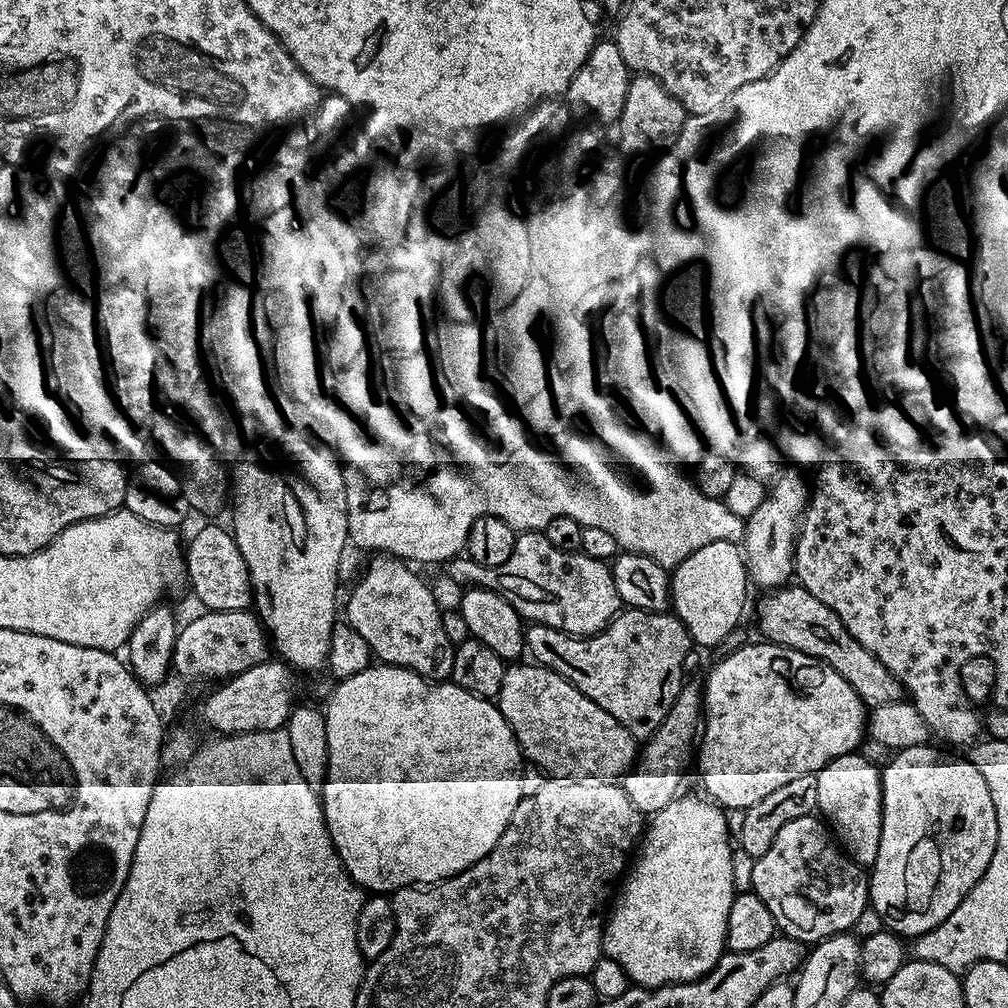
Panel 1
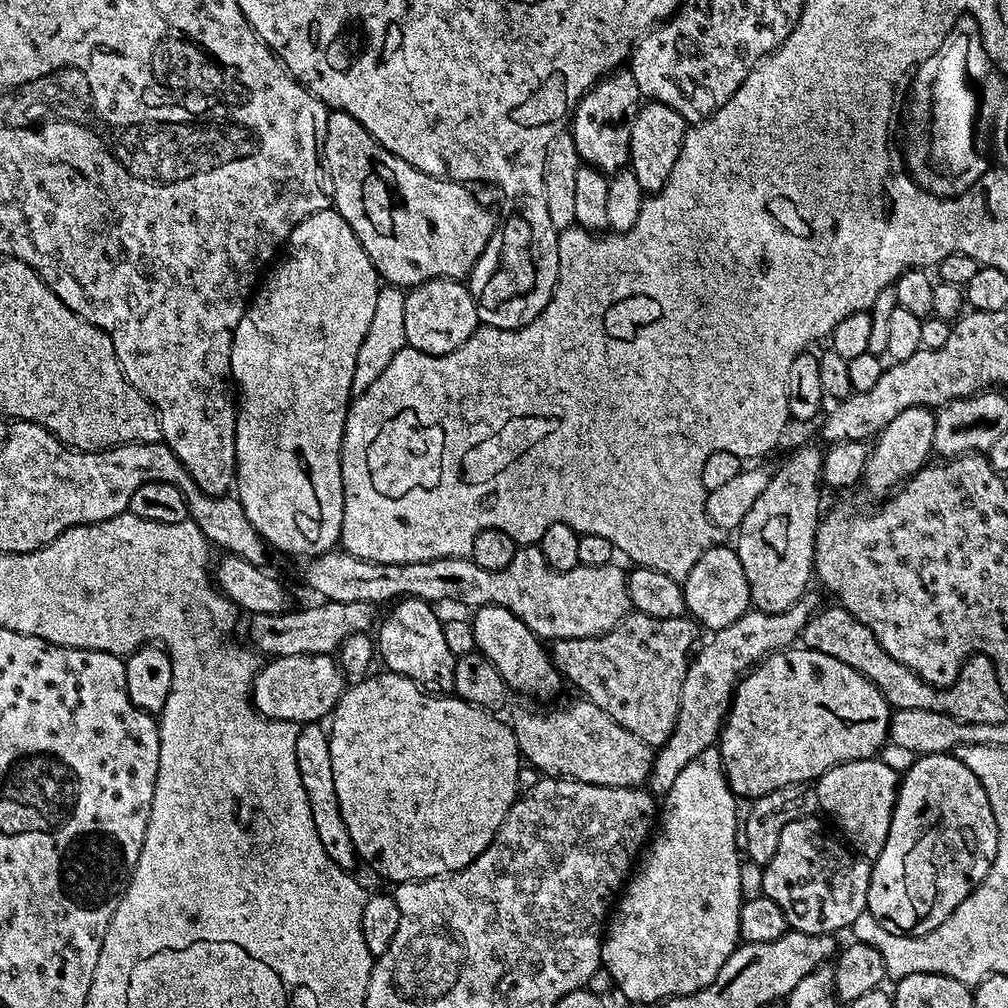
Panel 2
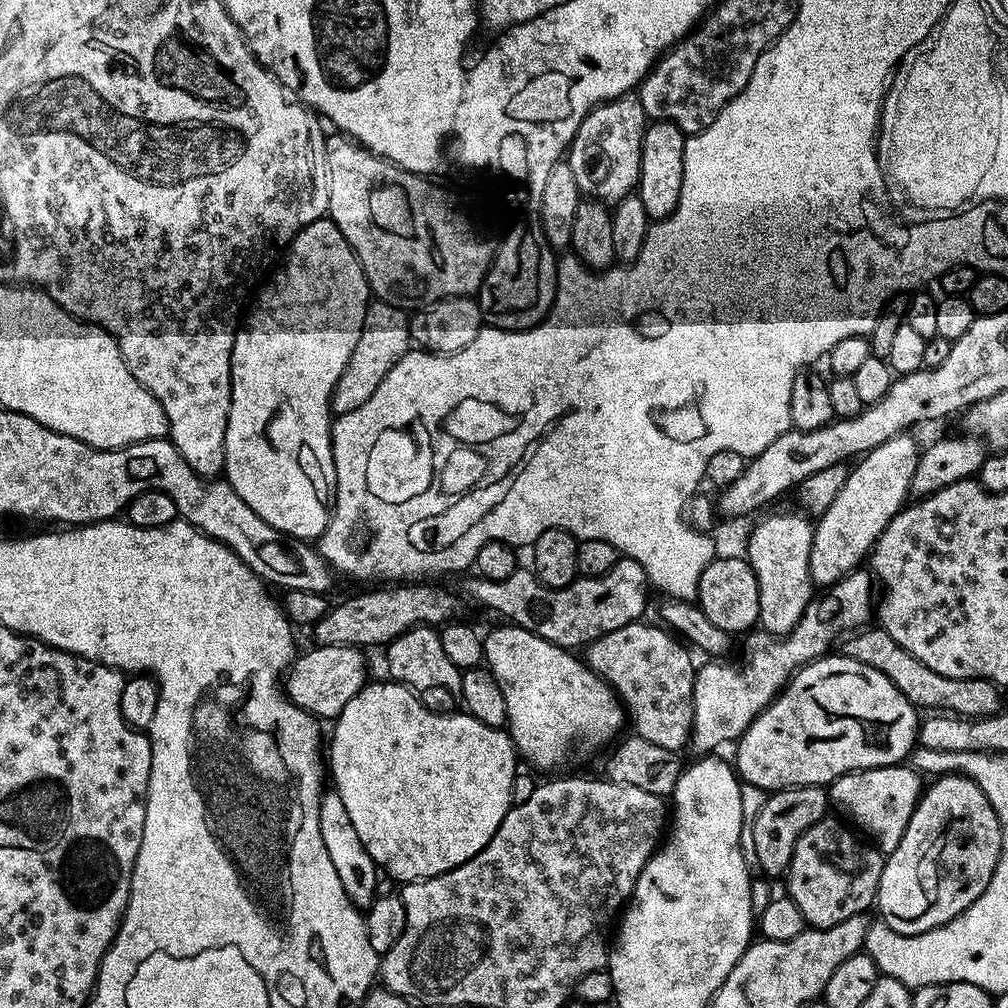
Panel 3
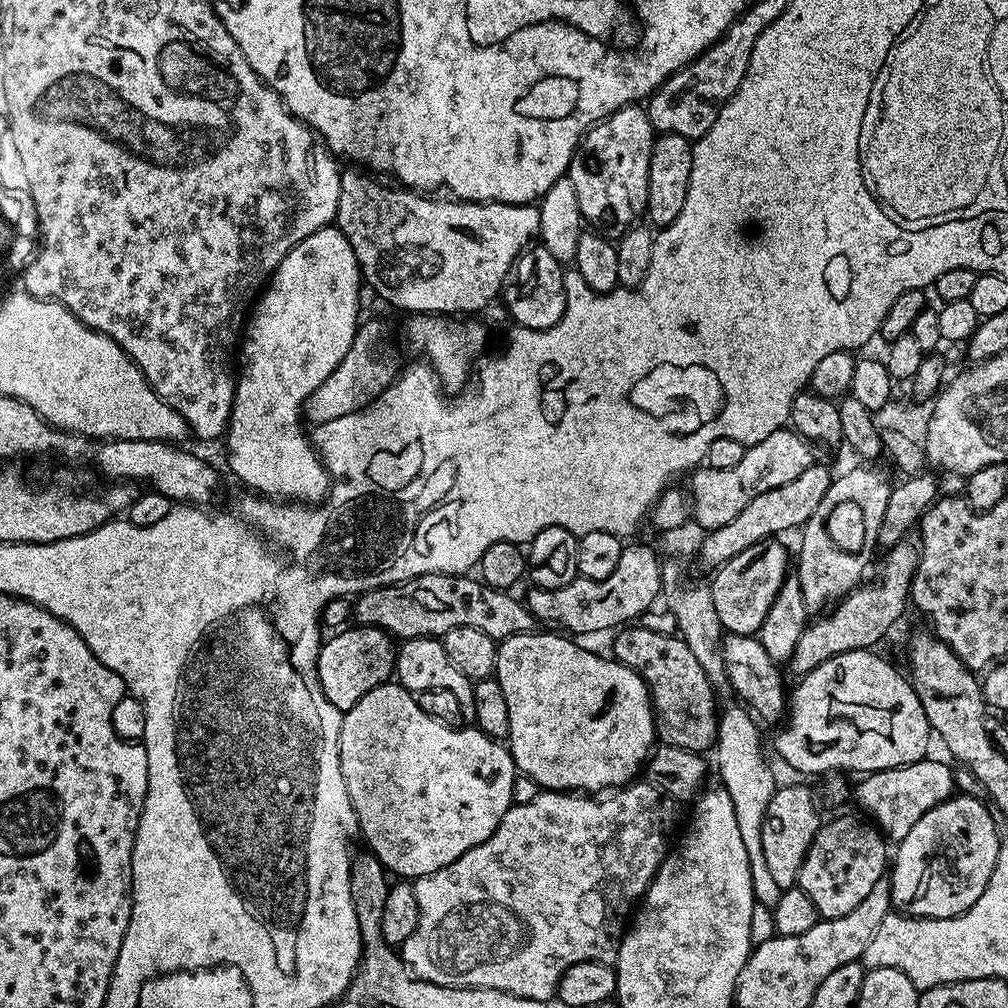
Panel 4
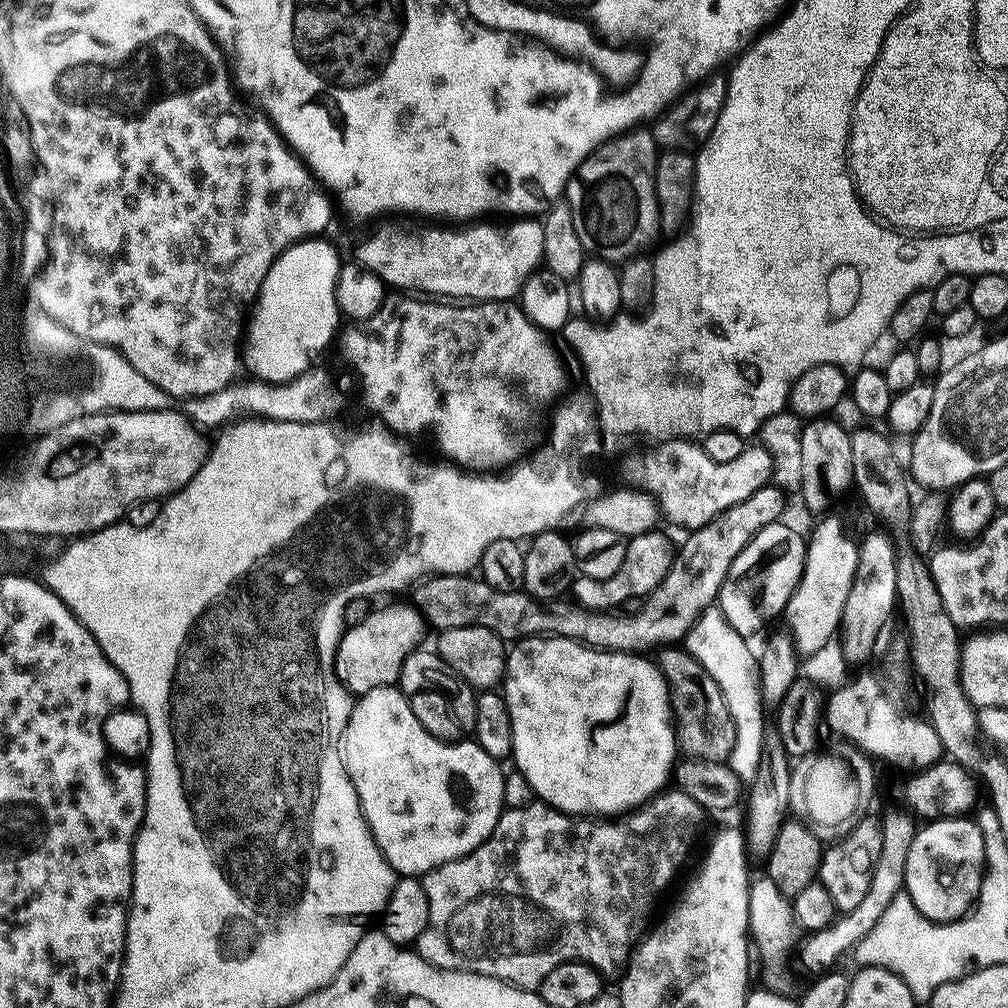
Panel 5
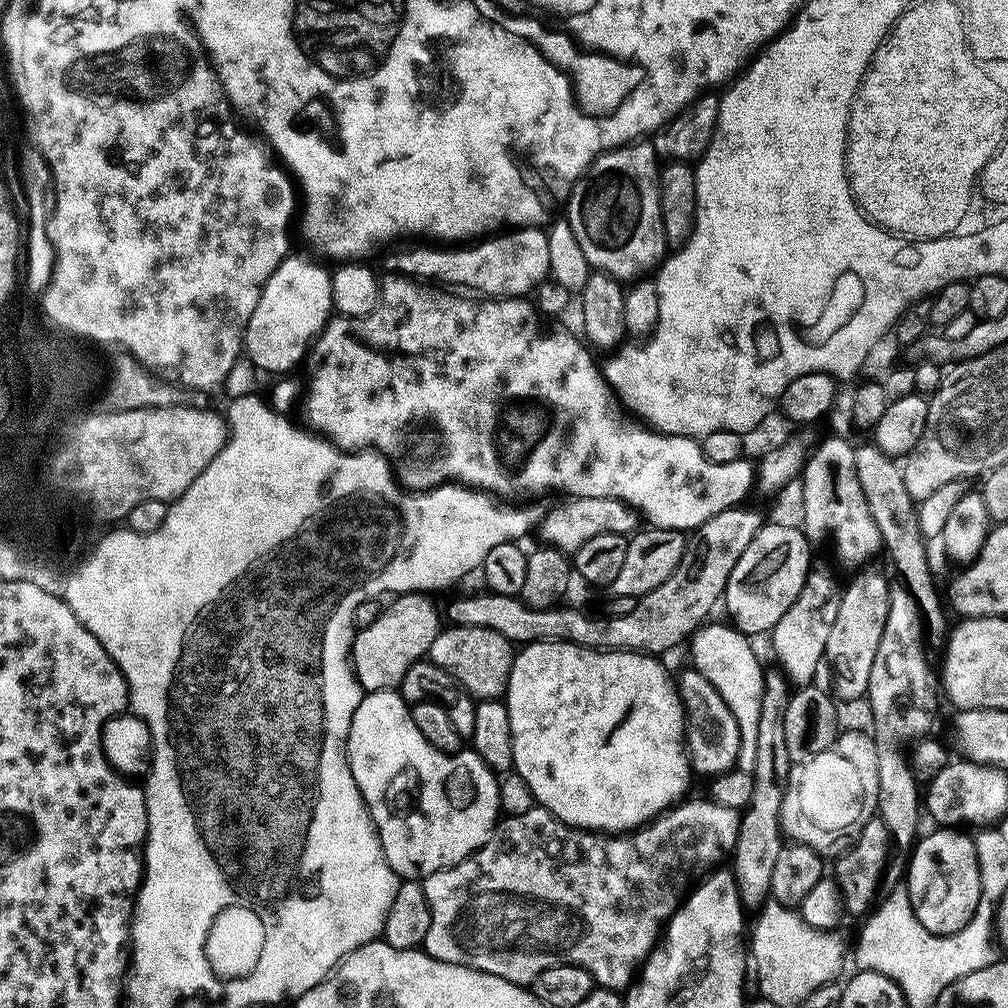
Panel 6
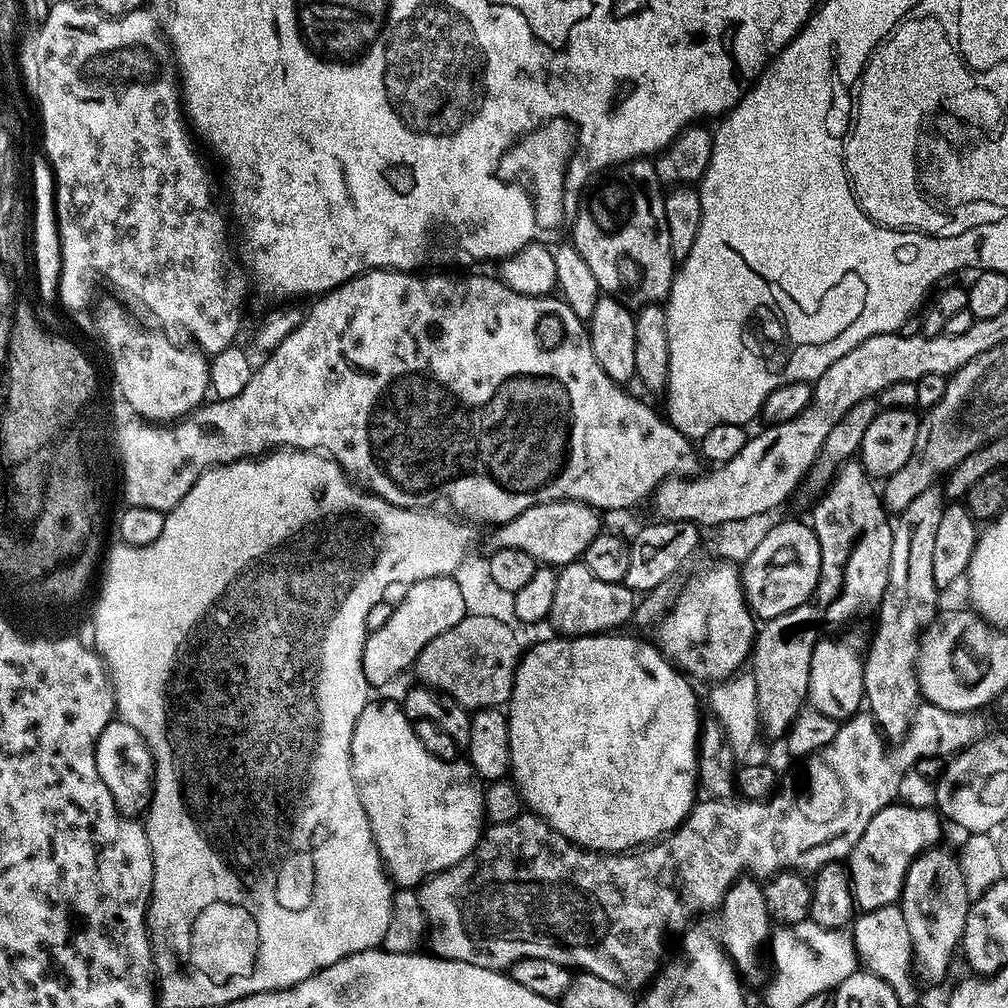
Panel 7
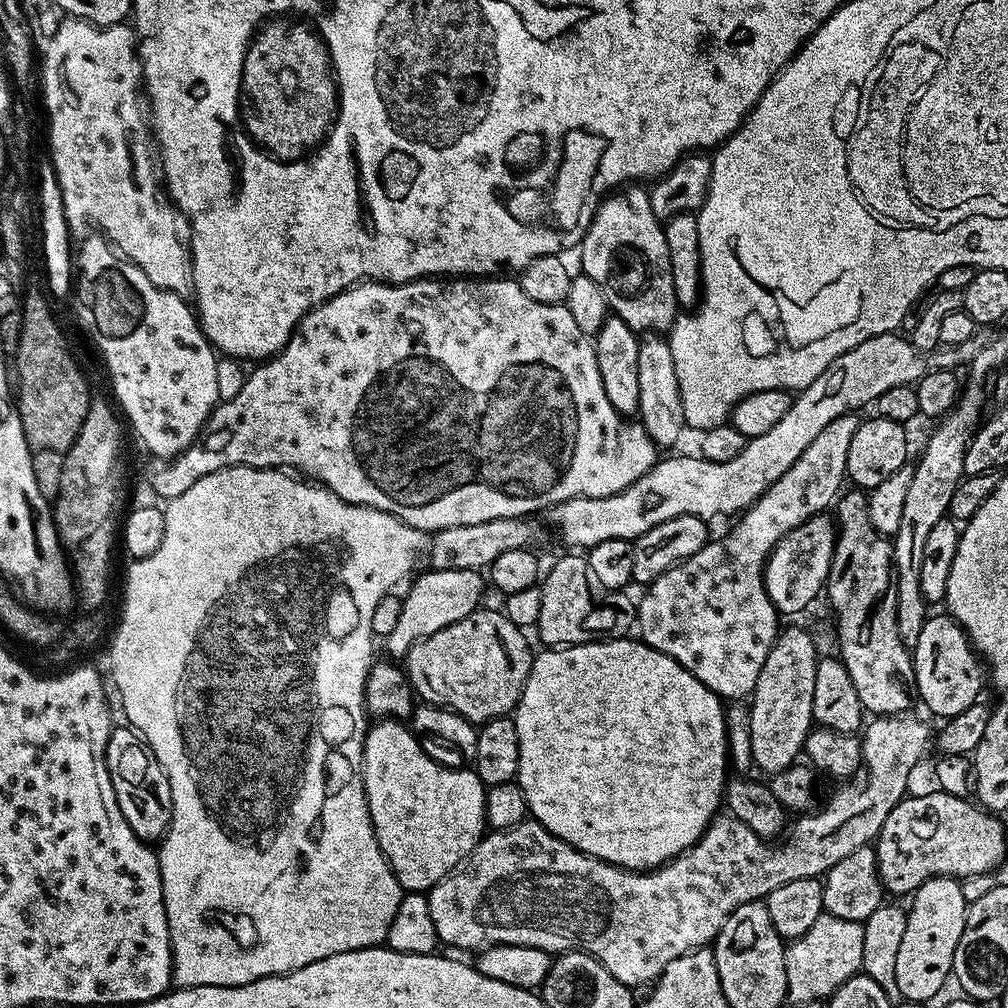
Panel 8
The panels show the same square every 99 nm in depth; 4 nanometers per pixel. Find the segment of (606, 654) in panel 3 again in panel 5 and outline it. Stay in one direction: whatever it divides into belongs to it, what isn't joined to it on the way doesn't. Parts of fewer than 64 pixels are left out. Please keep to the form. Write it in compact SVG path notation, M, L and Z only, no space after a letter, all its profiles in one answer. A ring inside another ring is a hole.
M680 646L659 649L658 667L668 684L668 699L672 701L672 719L676 730L676 747L685 757L710 762L727 761L734 748L734 718L726 710L726 698L718 690L718 682L706 674L696 659Z

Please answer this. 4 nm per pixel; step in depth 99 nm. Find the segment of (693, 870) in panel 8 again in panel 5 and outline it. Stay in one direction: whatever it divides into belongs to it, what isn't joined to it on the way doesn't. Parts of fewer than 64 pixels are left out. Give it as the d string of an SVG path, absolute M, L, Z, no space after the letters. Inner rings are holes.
M852 746L849 752L831 756L819 751L810 756L801 756L792 764L790 805L796 808L795 815L803 820L822 842L840 840L869 811L872 791L876 788L876 776L872 773L873 761L859 748ZM661 790L652 799L645 801L639 808L617 815L615 818L585 818L560 812L543 802L533 802L521 808L505 808L492 831L492 837L482 846L478 846L470 854L457 860L446 862L434 870L430 870L422 878L426 898L430 902L430 918L426 930L417 938L415 951L427 964L435 968L458 970L459 972L477 972L483 976L492 976L495 980L506 980L517 986L538 986L562 962L581 960L592 968L598 969L605 978L619 977L623 973L632 949L645 935L649 927L648 919L652 916L652 907L656 899L667 890L676 876L676 871L684 864L688 851L692 848L692 839L706 819L706 813L690 794L679 790Z

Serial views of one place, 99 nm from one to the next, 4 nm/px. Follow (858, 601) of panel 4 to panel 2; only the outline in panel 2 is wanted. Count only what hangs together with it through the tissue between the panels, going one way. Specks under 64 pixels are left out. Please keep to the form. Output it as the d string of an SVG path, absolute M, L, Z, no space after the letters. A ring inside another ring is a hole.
M805 594L790 610L779 612L778 614L766 614L749 610L741 614L730 626L715 629L712 636L698 651L689 659L686 678L682 678L682 698L678 706L678 722L670 734L670 738L655 753L652 762L652 773L648 776L647 787L653 793L663 794L674 786L674 781L678 779L678 774L691 762L702 750L713 747L719 741L720 729L724 727L728 709L732 706L732 693L735 692L737 684L748 675L760 661L771 655L772 652L783 652L785 648L793 647L800 640L800 635L804 627L810 623L812 617L816 615L821 607L820 600L813 594Z

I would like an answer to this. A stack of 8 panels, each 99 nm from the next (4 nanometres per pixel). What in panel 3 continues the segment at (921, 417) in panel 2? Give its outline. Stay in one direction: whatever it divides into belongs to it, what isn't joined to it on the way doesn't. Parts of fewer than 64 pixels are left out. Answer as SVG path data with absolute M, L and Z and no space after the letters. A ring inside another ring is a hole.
M907 431L899 432L896 436L891 436L886 438L886 442L882 442L882 446L872 446L869 452L863 453L855 461L856 469L852 468L848 473L848 477L845 480L845 484L842 486L841 490L838 492L837 497L834 498L829 508L818 516L815 521L812 530L812 545L810 546L810 574L812 575L812 583L816 586L827 586L833 584L834 582L842 579L848 572L855 572L861 567L860 559L867 557L873 545L876 544L877 538L882 534L882 530L888 525L892 519L895 518L896 513L900 511L901 508L905 507L906 501L909 499L910 493L912 491L912 479L914 478L914 470L918 466L918 458L922 451L921 445L916 445L916 440Z

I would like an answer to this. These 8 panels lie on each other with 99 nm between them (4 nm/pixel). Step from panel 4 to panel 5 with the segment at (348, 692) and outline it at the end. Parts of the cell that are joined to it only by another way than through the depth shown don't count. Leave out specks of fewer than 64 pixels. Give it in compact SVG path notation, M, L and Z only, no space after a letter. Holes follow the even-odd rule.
M409 603L373 607L368 617L340 636L340 644L336 647L337 678L353 694L395 685L400 679L402 662L406 662L414 649L425 643L424 628L424 616Z

